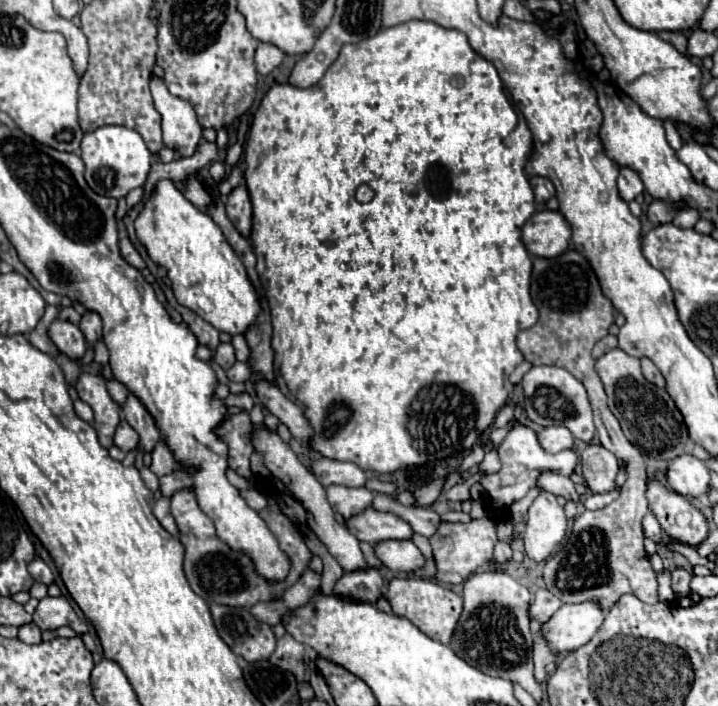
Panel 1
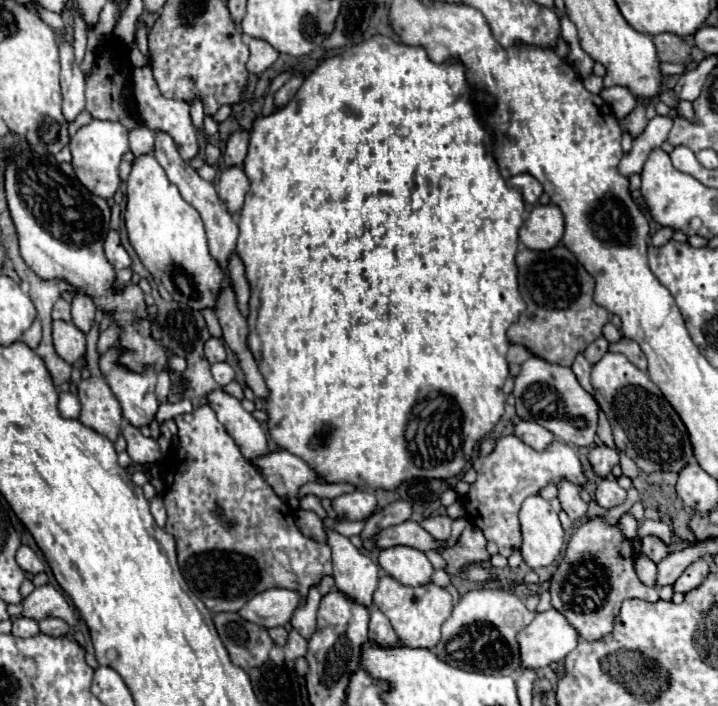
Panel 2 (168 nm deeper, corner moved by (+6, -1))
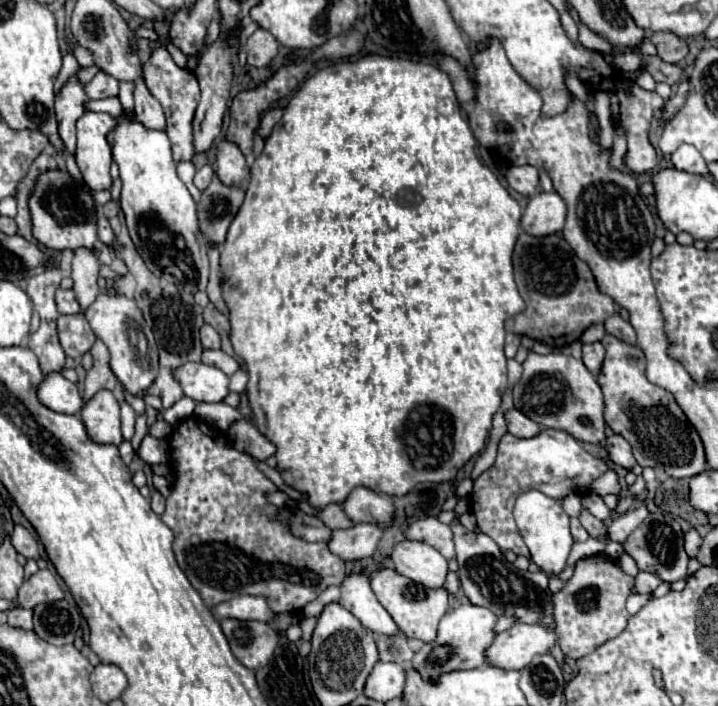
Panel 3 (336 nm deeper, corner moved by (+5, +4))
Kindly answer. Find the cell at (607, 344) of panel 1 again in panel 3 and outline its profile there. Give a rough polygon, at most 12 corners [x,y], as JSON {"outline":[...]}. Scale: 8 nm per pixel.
{"outline":[[583,345],[583,363],[597,377],[603,365],[603,345]]}

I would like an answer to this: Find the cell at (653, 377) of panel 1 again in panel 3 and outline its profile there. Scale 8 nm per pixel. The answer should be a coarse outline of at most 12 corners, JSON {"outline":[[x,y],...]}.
{"outline":[[619,313],[605,321],[607,333],[635,345],[635,329]]}

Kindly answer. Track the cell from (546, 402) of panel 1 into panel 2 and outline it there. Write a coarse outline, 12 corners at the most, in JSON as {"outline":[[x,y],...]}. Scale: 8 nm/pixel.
{"outline":[[536,356],[514,382],[516,414],[590,446],[598,404],[572,368]]}

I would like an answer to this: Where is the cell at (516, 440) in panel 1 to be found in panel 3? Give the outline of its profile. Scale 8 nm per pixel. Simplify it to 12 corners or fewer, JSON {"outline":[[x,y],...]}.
{"outline":[[565,431],[505,433],[473,485],[479,531],[531,559],[513,519],[537,489],[583,495],[609,467]]}

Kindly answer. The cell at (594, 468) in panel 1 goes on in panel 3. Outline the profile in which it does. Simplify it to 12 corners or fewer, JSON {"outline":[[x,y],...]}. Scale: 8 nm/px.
{"outline":[[621,435],[605,441],[609,457],[623,469],[633,469],[631,445]]}

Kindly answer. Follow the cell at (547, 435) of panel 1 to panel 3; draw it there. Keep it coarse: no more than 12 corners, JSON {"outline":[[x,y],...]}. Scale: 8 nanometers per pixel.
{"outline":[[517,409],[505,413],[507,431],[515,437],[533,437],[541,427]]}

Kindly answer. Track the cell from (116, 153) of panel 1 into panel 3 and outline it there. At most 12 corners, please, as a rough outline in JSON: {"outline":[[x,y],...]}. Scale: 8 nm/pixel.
{"outline":[[77,119],[75,159],[93,191],[111,187],[107,133],[115,119]]}

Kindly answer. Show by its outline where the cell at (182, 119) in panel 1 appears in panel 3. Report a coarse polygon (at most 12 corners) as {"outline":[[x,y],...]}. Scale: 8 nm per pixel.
{"outline":[[157,47],[143,65],[161,103],[173,161],[193,159],[195,75]]}

